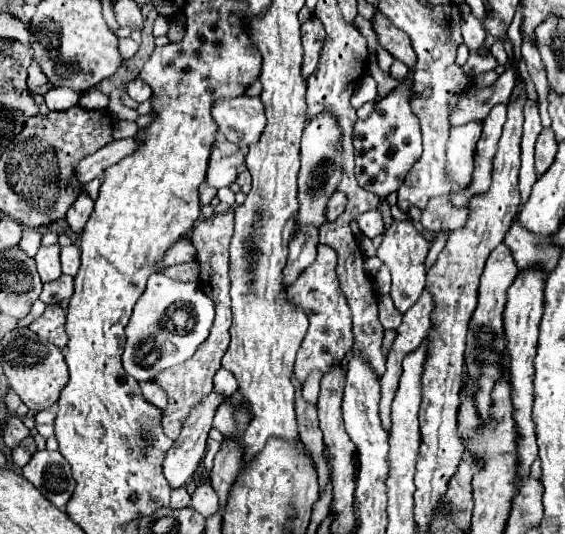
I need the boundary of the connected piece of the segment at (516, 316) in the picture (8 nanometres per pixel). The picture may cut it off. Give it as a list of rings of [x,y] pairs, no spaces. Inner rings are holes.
[[[529,267],[527,271],[519,271],[513,281],[507,297],[507,305],[503,311],[505,335],[507,335],[507,351],[511,357],[511,387],[513,387],[513,419],[519,425],[519,477],[527,477],[531,463],[537,459],[537,443],[535,443],[535,423],[531,421],[533,407],[533,359],[539,335],[539,319],[543,315],[543,283],[547,283],[547,275],[541,267]]]

